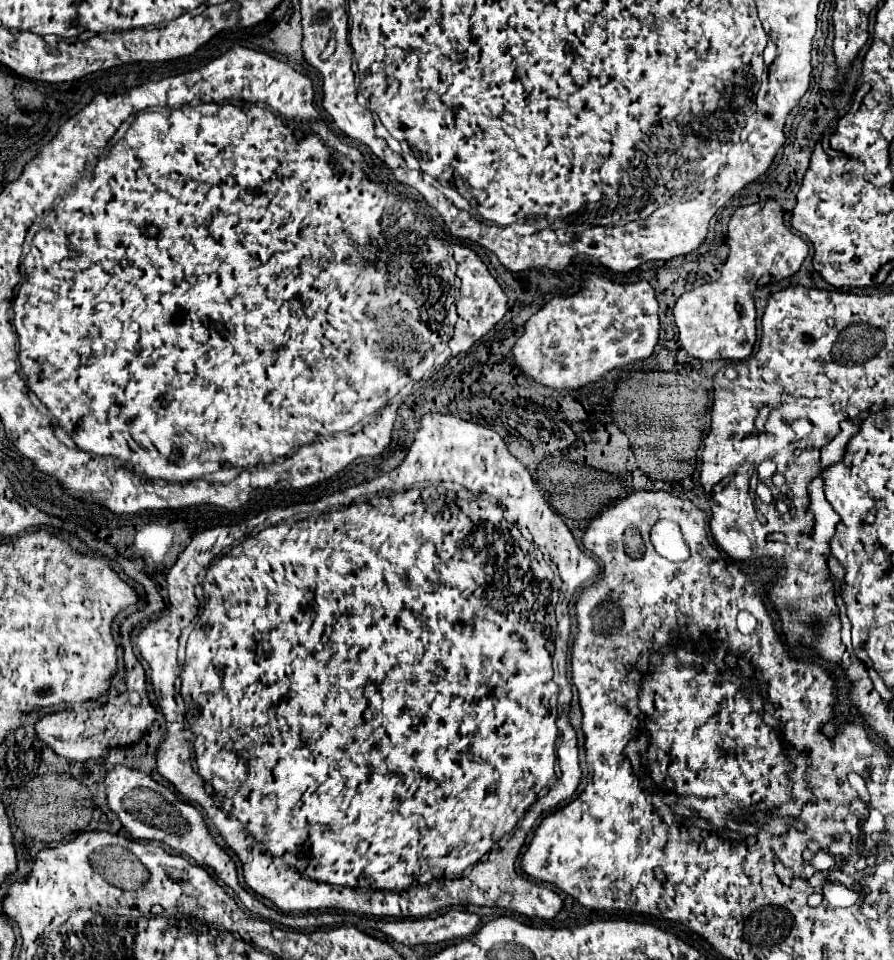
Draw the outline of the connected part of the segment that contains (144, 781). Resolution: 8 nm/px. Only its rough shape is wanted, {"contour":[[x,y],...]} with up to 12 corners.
{"contour":[[114,767],[108,805],[140,841],[210,867],[250,911],[284,927],[342,923],[284,915],[250,897],[204,815],[142,771]]}

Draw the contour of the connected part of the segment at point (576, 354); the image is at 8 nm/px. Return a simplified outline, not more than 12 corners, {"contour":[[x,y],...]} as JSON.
{"contour":[[584,275],[526,323],[522,373],[578,389],[658,343],[658,301]]}

